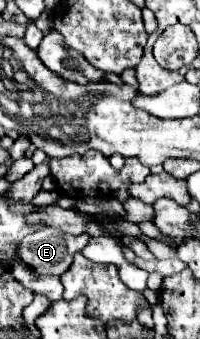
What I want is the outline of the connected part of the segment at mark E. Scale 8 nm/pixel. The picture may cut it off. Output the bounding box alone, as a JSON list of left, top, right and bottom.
[19,228,89,276]

